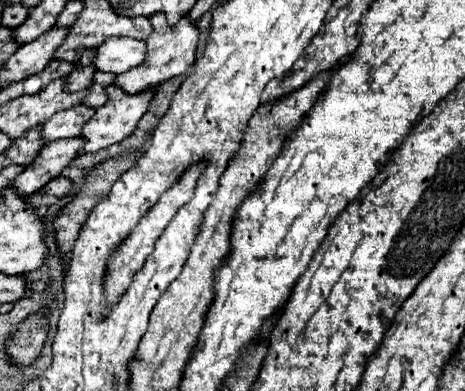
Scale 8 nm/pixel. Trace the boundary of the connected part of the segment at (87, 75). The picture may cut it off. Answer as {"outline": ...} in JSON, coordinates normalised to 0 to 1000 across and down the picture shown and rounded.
{"outline":[[[181,123],[172,138],[172,153],[159,164],[159,179],[146,194],[146,215],[142,225],[155,235],[168,230],[185,230],[198,210],[202,210],[202,189],[206,179],[198,174],[198,133],[206,133],[206,123]]]}

